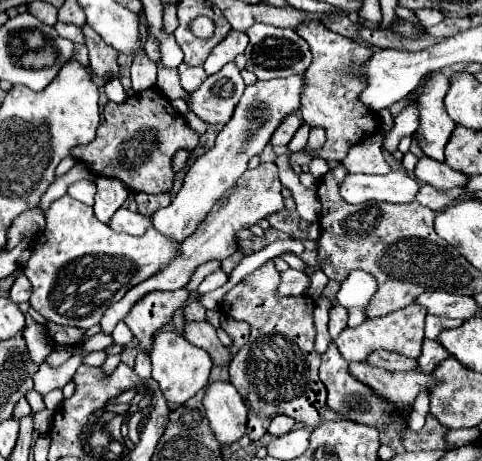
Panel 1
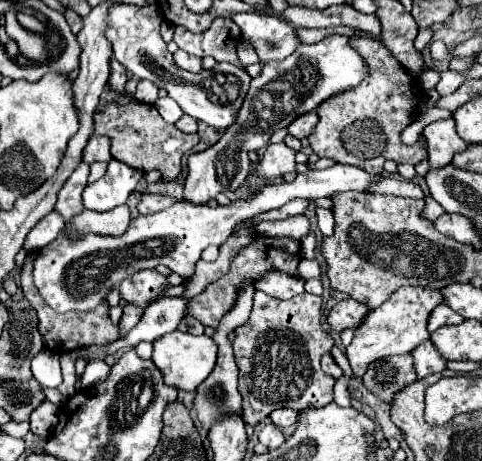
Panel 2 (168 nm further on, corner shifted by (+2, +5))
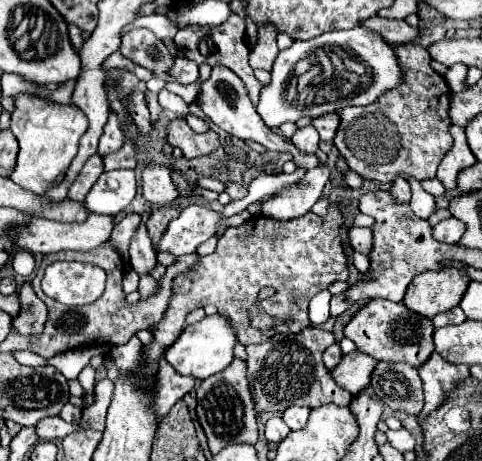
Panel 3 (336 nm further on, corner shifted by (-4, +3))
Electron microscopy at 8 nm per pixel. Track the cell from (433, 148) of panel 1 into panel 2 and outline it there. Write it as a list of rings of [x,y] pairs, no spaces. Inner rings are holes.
[[[452,118],[432,122],[424,128],[424,136],[428,140],[428,164],[432,170],[444,168],[452,162],[454,154],[466,150],[466,142],[456,134],[456,124]]]

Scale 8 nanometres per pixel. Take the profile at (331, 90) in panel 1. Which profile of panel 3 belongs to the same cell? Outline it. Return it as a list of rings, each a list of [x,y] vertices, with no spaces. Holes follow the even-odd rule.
[[[402,44],[394,46],[394,52],[400,70],[404,72],[400,88],[386,92],[380,100],[368,106],[338,110],[340,126],[334,138],[348,168],[378,184],[392,182],[398,174],[404,178],[414,176],[416,180],[434,178],[440,160],[452,146],[452,136],[448,132],[448,106],[452,92],[446,80],[430,68],[432,58],[428,50],[418,44]]]

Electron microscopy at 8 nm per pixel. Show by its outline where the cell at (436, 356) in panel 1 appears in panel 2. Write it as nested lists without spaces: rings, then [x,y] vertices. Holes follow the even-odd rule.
[[[422,342],[418,348],[412,350],[414,356],[414,370],[418,378],[426,378],[434,372],[442,372],[446,368],[446,360],[442,360],[442,356],[434,350],[434,344]]]

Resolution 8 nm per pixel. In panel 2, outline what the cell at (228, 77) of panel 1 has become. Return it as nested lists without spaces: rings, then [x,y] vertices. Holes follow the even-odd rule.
[[[118,4],[110,8],[110,28],[106,30],[106,38],[112,42],[114,58],[136,78],[150,80],[158,88],[164,88],[168,96],[172,96],[184,114],[206,122],[208,126],[216,130],[226,130],[234,124],[236,114],[248,94],[250,88],[250,76],[244,70],[238,70],[230,66],[228,62],[216,64],[212,70],[202,70],[200,74],[190,74],[174,64],[172,54],[166,48],[166,42],[160,36],[160,24],[162,16],[156,4],[150,6],[132,6],[132,4]],[[216,94],[220,98],[220,104],[214,104],[210,96]]]

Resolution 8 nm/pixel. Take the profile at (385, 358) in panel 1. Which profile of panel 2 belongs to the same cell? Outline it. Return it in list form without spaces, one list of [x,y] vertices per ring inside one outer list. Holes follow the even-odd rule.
[[[412,354],[402,356],[388,356],[378,362],[372,362],[362,376],[364,386],[376,394],[384,402],[392,402],[392,398],[410,386],[416,380],[414,366],[412,366]]]

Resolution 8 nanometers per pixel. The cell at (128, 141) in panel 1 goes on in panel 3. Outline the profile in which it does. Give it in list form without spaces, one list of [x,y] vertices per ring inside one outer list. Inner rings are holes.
[[[174,118],[168,122],[164,142],[170,144],[172,148],[180,148],[184,158],[188,158],[188,160],[210,154],[216,148],[220,148],[220,140],[218,140],[216,132],[208,130],[204,134],[196,134],[188,128],[188,124],[182,118]]]

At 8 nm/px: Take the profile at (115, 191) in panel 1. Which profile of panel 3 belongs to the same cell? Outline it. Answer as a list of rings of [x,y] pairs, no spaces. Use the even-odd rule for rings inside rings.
[[[112,170],[104,172],[92,190],[86,194],[84,206],[88,212],[110,214],[126,210],[136,196],[136,174],[134,170]]]

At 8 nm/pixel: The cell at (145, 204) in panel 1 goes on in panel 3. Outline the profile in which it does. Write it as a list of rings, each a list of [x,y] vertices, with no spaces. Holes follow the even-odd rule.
[[[158,206],[158,208],[154,208],[152,214],[150,214],[150,218],[148,218],[148,222],[146,222],[150,238],[158,240],[160,234],[166,230],[168,222],[172,218],[176,218],[178,214],[180,214],[180,208],[176,208],[176,206]]]

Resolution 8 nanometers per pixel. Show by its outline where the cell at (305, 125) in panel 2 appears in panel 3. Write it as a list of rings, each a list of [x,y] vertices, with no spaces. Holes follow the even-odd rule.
[[[330,112],[330,114],[324,114],[324,116],[318,116],[312,120],[312,126],[316,128],[316,132],[320,134],[320,140],[332,140],[334,134],[336,134],[336,128],[338,128],[338,114],[336,112]]]

